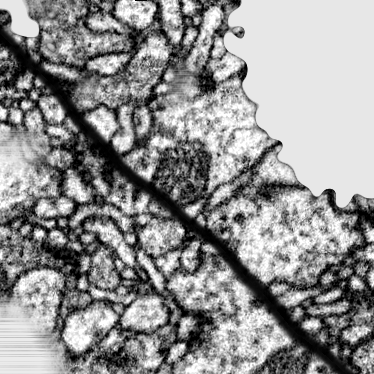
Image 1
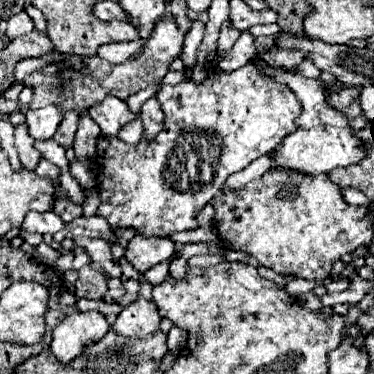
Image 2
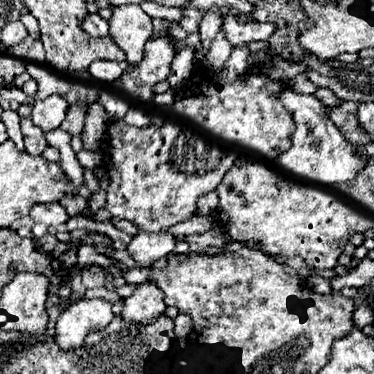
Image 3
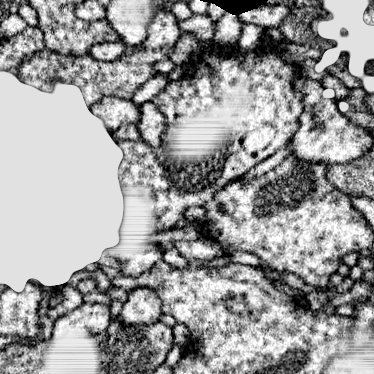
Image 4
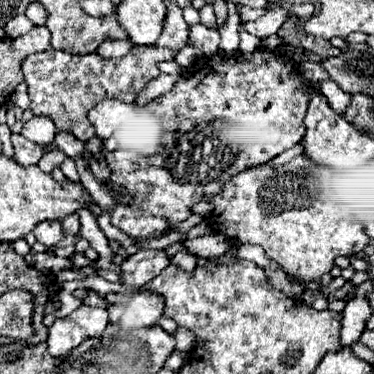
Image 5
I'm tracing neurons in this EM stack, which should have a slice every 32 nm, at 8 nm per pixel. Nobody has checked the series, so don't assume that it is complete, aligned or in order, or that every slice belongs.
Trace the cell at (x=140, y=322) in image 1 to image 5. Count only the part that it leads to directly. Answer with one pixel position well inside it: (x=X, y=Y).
(x=145, y=307)

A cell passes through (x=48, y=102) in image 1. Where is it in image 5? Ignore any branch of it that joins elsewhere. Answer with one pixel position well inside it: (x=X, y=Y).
(x=40, y=130)

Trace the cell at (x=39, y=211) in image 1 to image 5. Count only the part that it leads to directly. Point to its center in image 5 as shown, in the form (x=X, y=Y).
(x=49, y=234)

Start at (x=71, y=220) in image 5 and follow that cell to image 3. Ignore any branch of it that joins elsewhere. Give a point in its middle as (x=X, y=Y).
(x=74, y=205)

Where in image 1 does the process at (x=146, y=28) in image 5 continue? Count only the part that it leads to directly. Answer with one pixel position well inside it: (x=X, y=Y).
(x=139, y=14)

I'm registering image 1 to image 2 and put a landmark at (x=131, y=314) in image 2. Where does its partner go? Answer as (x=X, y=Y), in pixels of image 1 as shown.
(x=140, y=305)

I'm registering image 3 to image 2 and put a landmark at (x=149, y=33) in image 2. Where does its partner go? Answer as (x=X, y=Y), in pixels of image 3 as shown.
(x=138, y=54)

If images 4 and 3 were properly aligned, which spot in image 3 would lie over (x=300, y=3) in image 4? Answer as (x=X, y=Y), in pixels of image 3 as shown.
(x=291, y=17)

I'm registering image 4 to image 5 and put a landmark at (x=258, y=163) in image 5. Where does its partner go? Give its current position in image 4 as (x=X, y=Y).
(x=246, y=171)

